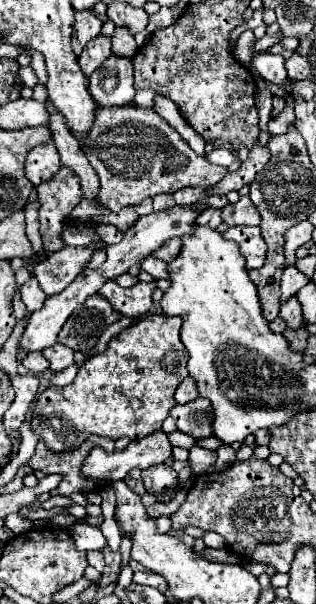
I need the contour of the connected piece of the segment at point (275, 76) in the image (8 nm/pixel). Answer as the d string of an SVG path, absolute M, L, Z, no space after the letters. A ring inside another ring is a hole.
M263 52L263 54L255 54L249 62L249 70L267 78L273 84L281 84L287 80L287 72L285 72L285 60L283 56L275 56L271 52Z

